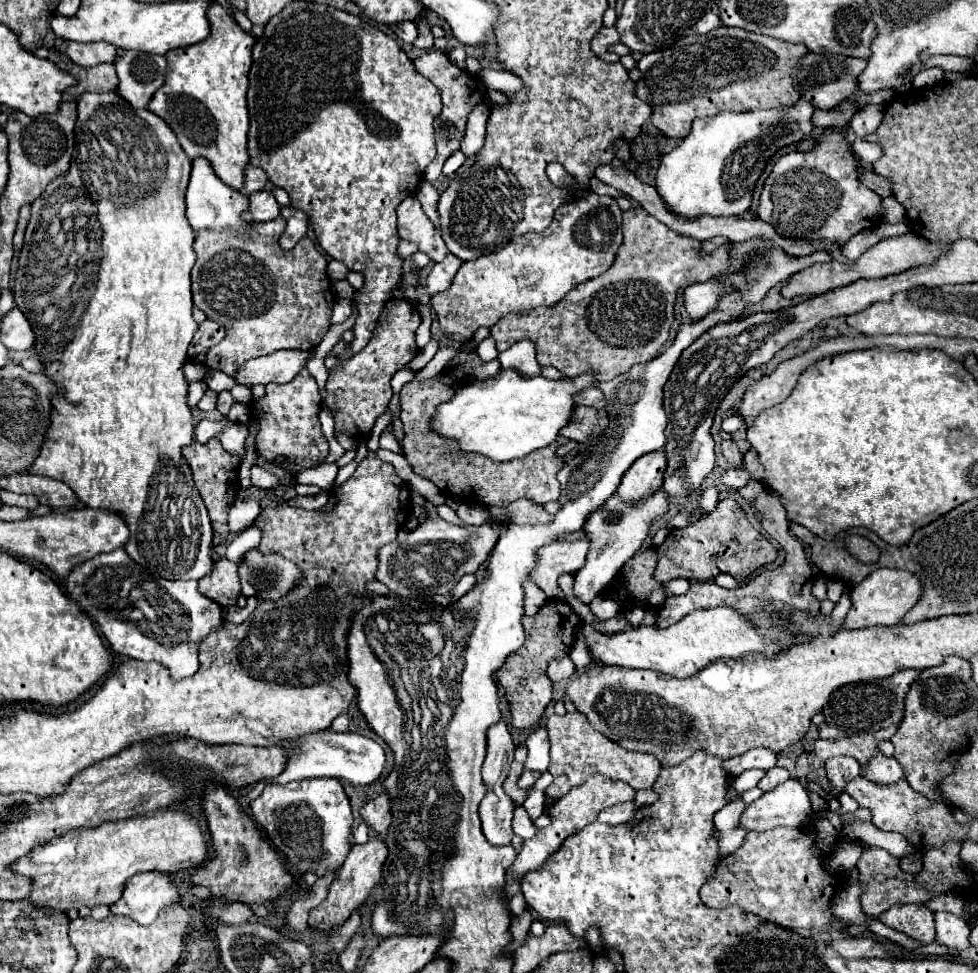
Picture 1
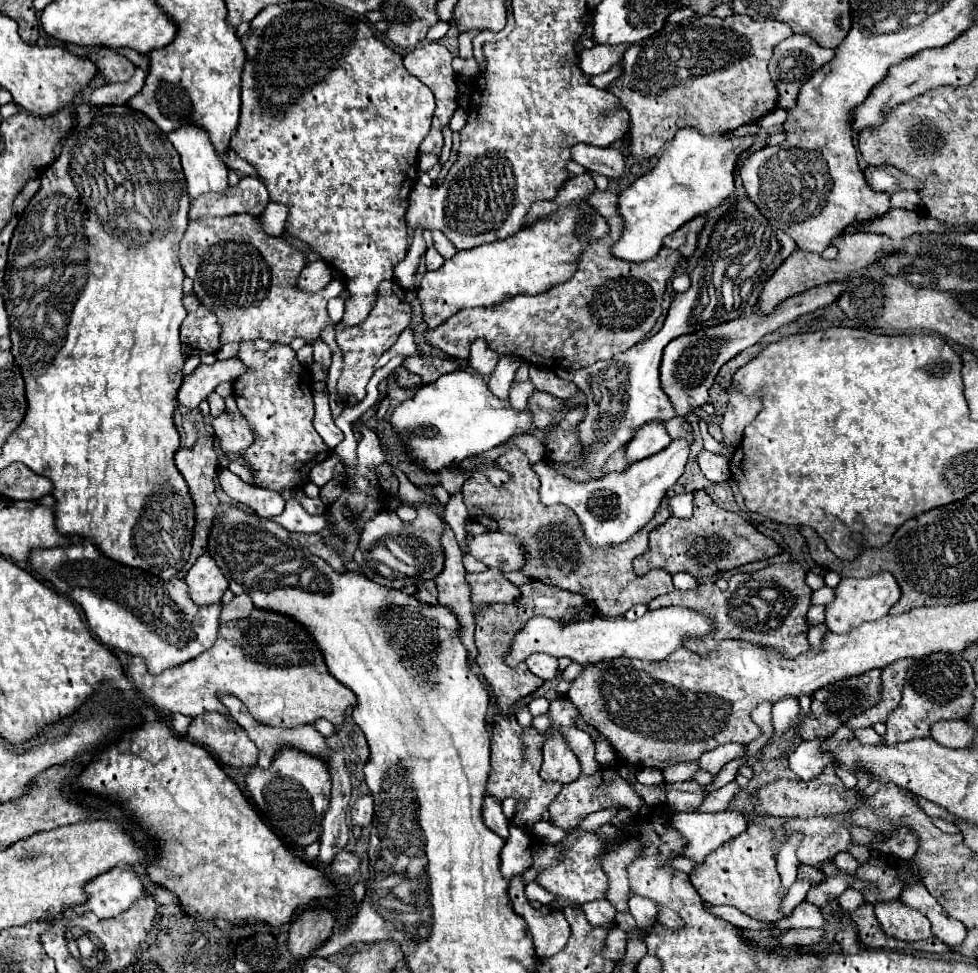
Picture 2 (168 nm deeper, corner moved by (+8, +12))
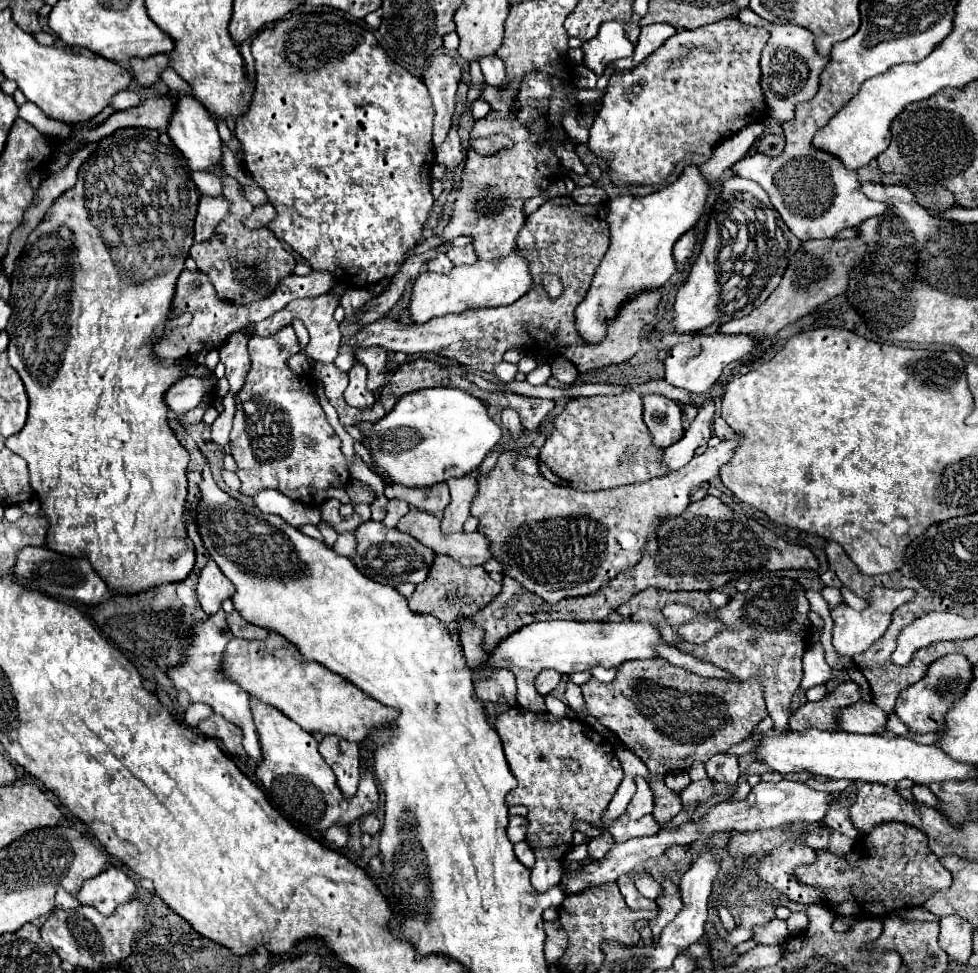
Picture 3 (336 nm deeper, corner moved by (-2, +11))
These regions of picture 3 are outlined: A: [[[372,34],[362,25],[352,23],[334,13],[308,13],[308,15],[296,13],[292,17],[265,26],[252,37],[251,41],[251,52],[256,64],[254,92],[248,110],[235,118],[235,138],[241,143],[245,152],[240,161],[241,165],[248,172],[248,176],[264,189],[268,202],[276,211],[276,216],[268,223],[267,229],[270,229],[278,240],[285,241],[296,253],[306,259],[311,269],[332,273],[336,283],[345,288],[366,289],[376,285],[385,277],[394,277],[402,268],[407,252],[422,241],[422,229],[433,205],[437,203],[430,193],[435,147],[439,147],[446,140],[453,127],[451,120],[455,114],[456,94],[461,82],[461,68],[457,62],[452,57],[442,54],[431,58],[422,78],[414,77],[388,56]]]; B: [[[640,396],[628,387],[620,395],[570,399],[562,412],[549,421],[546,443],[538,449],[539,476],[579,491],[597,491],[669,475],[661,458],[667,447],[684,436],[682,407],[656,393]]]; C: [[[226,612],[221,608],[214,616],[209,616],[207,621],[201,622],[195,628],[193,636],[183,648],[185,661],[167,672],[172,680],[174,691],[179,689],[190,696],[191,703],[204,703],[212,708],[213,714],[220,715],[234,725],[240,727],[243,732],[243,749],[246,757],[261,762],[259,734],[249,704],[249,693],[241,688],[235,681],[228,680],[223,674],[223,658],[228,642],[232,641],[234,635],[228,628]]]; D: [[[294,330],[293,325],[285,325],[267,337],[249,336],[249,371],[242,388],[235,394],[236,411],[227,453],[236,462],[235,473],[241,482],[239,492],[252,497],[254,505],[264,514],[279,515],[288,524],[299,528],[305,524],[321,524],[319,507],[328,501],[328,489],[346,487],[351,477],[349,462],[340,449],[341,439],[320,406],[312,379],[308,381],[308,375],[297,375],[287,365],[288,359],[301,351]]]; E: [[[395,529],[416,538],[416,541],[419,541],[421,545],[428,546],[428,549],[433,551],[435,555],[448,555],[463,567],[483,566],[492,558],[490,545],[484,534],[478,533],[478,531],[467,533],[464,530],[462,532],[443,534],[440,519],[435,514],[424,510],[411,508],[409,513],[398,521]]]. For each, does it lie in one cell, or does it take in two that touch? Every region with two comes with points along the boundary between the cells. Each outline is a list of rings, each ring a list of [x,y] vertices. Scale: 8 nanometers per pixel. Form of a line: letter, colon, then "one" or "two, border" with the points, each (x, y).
A: two, border (422, 78), (433, 108), (432, 143), (435, 146)
B: two, border (643, 398), (643, 423), (651, 435), (652, 442), (657, 447), (665, 449)
C: one
D: two, border (253, 498), (260, 490), (270, 488), (279, 490), (293, 500), (303, 504), (318, 507)
E: one

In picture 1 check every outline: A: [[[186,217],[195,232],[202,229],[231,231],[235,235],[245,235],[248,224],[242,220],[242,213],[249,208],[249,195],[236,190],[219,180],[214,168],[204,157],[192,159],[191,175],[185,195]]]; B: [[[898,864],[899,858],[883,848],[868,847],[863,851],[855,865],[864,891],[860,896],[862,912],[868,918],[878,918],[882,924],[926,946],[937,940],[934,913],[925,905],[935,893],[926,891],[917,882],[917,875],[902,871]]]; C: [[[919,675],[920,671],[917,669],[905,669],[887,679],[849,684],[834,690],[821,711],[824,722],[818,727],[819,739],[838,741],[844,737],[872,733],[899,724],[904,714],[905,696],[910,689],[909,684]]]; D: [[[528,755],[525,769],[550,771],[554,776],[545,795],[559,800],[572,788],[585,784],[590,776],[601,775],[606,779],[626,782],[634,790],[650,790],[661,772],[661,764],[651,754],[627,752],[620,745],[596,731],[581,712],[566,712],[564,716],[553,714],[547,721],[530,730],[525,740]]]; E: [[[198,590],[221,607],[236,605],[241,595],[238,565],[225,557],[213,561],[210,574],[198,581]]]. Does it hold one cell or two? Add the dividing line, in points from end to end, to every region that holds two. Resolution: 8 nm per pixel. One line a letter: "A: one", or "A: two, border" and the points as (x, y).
A: one
B: two, border (924, 903), (894, 904), (888, 907), (878, 918)
C: one
D: two, border (543, 722), (548, 736), (548, 770)
E: one

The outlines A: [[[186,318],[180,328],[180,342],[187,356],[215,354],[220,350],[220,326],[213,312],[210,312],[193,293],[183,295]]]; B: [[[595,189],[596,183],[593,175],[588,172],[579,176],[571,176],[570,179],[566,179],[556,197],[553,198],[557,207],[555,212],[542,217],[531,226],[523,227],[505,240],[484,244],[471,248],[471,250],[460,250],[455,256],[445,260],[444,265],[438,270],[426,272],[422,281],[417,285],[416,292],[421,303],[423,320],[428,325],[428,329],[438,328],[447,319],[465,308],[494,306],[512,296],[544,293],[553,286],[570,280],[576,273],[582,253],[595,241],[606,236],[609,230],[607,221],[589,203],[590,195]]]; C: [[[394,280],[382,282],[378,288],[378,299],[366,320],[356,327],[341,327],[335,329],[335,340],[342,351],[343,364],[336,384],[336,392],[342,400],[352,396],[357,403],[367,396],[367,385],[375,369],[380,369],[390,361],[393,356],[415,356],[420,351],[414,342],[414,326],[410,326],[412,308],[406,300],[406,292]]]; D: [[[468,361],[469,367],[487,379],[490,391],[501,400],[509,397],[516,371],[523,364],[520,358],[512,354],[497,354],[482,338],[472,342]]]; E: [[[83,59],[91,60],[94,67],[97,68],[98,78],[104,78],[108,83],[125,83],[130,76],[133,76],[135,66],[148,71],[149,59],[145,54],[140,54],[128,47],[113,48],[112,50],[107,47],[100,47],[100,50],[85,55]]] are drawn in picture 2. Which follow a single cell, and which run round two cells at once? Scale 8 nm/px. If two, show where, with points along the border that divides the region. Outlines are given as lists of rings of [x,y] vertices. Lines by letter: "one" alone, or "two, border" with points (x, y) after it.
A: one
B: one
C: two, border (409, 325), (378, 358), (374, 365), (375, 368)
D: two, border (499, 355), (493, 369), (486, 378)
E: two, border (112, 50), (127, 57), (135, 65)

